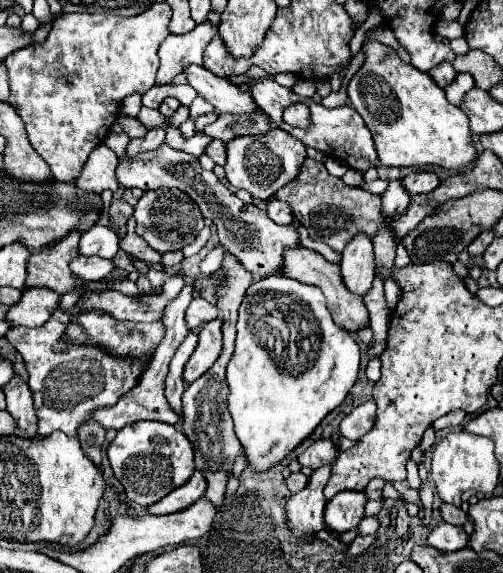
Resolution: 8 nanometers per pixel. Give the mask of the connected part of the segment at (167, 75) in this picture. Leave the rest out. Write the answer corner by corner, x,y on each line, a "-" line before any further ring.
201,23
191,33
169,35
159,45
161,65
157,71
155,85
169,85
175,75
183,73
183,67
201,65
203,51
215,33
217,33
217,27
213,27
211,23

